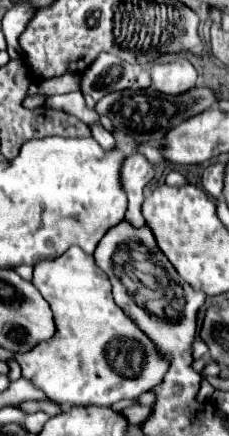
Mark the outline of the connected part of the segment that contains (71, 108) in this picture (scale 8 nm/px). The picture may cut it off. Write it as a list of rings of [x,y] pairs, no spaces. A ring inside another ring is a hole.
[[[80,91],[47,97],[45,105],[51,107],[51,109],[55,107],[57,110],[65,111],[65,113],[77,117],[87,125],[98,122],[100,119],[95,109],[87,108],[83,94]]]

